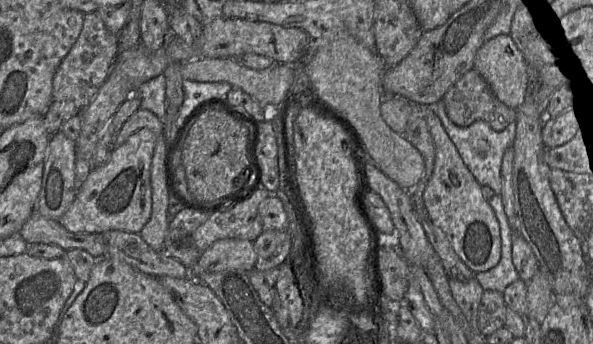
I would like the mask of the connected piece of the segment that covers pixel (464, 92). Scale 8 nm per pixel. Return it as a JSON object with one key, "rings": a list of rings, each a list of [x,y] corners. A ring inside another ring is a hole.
{"rings":[[[474,69],[464,74],[442,97],[448,118],[459,127],[467,127],[483,120],[495,131],[502,131],[515,122],[516,110],[501,103],[493,94],[483,77]]]}

